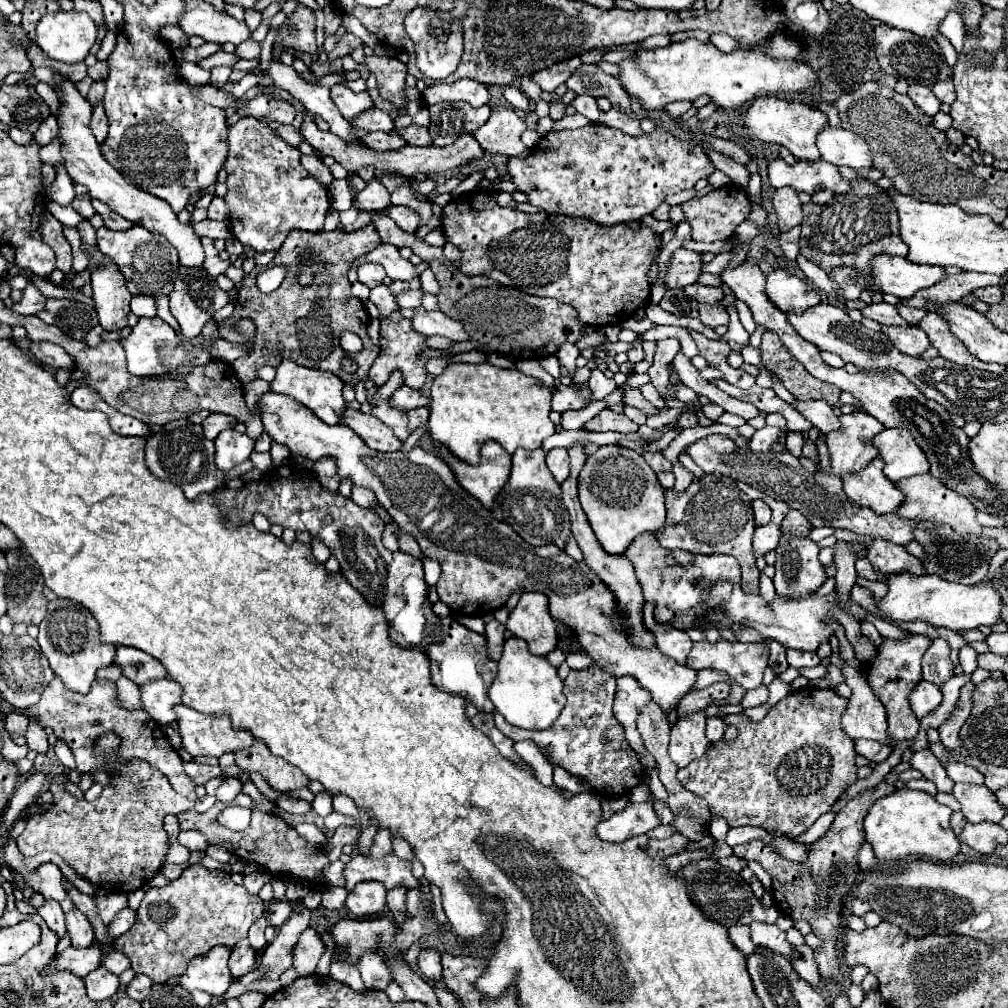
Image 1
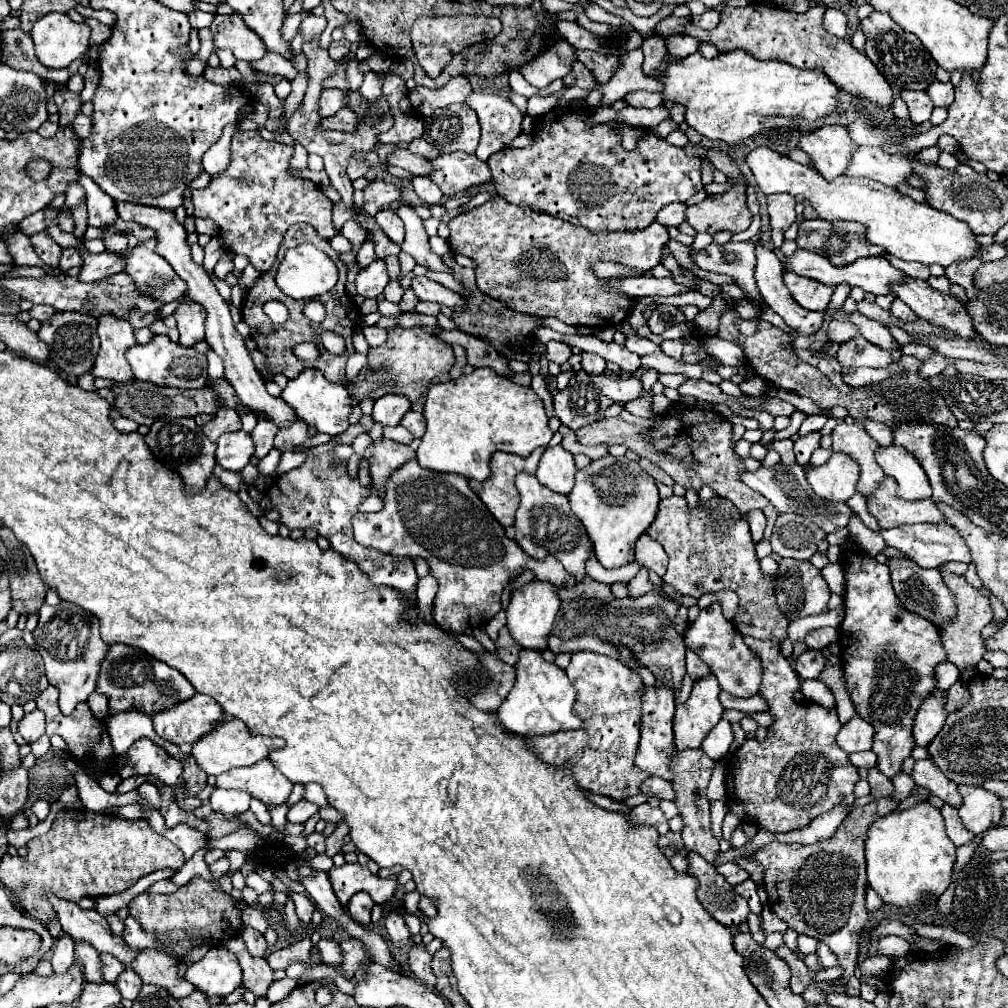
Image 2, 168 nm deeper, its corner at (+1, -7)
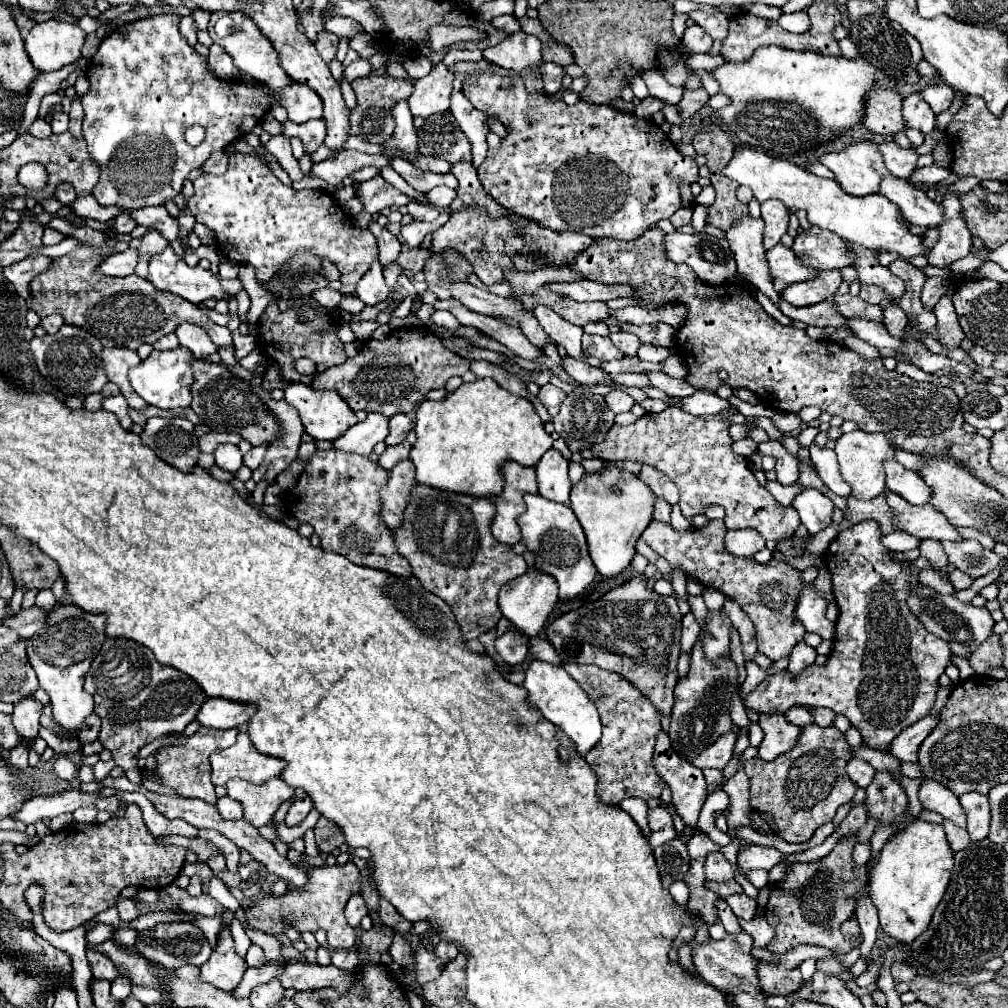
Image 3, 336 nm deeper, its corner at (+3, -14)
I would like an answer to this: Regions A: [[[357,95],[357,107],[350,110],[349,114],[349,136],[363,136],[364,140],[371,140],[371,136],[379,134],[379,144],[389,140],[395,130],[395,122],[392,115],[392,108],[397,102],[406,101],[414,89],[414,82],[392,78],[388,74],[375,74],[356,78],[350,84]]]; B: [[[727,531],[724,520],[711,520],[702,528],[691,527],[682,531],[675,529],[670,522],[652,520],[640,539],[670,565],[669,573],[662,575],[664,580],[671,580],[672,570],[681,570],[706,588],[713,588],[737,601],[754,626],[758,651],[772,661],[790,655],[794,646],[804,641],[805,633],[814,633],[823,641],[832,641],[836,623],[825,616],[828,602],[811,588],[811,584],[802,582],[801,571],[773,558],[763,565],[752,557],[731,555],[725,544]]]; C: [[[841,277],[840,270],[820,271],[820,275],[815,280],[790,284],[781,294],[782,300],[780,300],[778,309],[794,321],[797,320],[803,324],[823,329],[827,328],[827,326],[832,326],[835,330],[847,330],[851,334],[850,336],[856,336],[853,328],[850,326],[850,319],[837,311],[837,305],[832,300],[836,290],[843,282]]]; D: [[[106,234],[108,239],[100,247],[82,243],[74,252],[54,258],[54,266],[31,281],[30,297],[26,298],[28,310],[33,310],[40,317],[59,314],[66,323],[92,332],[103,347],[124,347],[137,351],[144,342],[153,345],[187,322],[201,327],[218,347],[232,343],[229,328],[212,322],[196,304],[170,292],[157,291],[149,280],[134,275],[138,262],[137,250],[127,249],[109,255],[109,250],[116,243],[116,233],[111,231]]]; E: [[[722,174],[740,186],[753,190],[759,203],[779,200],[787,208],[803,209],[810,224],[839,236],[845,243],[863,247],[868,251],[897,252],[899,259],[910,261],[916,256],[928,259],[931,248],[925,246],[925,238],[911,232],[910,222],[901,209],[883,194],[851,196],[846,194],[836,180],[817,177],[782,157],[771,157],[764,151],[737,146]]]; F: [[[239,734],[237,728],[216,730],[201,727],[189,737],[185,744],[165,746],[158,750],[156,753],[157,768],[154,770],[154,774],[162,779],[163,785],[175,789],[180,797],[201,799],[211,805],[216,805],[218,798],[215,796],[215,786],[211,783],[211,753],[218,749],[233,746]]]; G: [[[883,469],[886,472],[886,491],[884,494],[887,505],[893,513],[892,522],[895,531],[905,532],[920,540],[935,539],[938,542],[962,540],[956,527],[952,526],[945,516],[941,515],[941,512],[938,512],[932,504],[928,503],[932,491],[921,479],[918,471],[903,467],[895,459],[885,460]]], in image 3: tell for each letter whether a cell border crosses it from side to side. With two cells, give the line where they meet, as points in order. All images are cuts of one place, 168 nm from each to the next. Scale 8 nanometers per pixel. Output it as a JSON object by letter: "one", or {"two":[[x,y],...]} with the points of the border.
{"A":"one","B":{"two":[[803,583],[796,598],[793,614],[806,632]]},"C":{"two":[[782,299],[784,298],[792,305],[797,306],[810,305],[824,299],[831,299]]},"D":{"two":[[108,254],[96,266],[95,269],[97,271],[111,276],[123,277],[133,275]]},"E":"one","F":"one","G":{"two":[[886,489],[891,489],[914,505],[927,503]]}}

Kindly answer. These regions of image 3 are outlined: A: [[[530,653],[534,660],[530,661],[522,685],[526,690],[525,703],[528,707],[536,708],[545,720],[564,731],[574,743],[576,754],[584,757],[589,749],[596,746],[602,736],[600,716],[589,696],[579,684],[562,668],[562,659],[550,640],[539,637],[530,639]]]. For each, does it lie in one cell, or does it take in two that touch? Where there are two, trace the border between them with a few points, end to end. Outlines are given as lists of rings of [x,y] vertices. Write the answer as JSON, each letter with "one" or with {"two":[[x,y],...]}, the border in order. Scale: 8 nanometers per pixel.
{"A":{"two":[[534,659],[538,658],[561,665]]}}

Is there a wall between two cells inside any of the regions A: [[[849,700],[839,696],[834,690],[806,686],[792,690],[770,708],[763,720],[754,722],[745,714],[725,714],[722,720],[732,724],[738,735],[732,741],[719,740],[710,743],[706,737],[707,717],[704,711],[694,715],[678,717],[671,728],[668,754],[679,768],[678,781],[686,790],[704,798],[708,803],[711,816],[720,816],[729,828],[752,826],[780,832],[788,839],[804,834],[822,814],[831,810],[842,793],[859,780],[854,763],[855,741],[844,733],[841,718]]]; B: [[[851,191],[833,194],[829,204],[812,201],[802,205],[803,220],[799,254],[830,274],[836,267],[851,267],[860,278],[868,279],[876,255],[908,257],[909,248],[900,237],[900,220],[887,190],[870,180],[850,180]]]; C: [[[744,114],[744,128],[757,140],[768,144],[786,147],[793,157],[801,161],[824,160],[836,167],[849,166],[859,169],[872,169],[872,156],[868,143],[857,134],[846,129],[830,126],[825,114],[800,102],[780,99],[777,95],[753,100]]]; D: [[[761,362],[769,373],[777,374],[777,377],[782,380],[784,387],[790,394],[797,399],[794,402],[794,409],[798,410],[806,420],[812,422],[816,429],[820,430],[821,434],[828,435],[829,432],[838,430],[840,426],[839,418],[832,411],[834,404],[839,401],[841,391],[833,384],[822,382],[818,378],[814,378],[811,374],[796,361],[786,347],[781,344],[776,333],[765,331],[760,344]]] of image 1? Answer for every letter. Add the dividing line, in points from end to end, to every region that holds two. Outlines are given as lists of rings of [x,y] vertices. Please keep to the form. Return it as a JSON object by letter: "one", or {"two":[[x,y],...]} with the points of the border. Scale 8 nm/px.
{"A":{"two":[[711,743],[707,752],[702,757],[679,769]]},"B":"one","C":{"two":[[828,125],[818,133],[815,140],[815,146],[821,158]]},"D":{"two":[[797,399],[824,399],[832,407]]}}

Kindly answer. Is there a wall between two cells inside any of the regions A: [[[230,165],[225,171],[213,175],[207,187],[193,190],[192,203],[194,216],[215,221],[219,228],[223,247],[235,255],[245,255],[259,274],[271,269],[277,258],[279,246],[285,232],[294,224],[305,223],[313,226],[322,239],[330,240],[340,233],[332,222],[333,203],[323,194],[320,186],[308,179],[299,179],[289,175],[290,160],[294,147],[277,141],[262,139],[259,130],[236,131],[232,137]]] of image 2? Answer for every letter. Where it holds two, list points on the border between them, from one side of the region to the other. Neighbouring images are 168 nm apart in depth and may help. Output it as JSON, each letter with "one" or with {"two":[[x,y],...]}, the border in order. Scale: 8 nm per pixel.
{"A":"one"}

